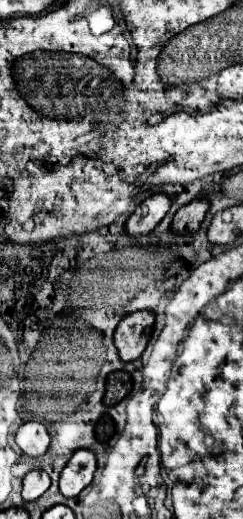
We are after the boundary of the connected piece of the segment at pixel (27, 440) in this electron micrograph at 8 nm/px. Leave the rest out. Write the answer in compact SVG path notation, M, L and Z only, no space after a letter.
M28 421L28 423L20 425L20 429L16 431L16 443L26 455L40 457L48 449L50 437L48 437L48 431L42 423Z

